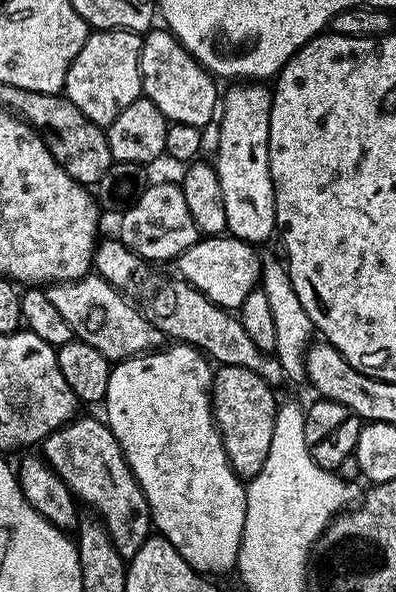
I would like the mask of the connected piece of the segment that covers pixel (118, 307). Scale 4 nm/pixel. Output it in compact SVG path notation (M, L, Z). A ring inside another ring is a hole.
M118 238L101 239L97 243L96 251L93 253L93 267L111 284L107 284L100 276L89 274L80 280L64 280L60 284L51 285L47 293L55 309L62 314L67 326L70 326L73 337L86 342L86 346L94 346L94 350L98 350L98 354L105 356L108 361L128 360L131 356L143 356L146 352L159 349L165 343L164 332L170 332L175 339L206 352L208 358L217 365L242 366L244 369L254 370L274 388L279 388L287 380L288 372L285 366L276 359L278 357L275 355L258 350L258 346L246 334L237 315L210 302L205 295L184 280L173 278L170 282L164 281L156 271L152 270L153 265L149 261L134 254ZM115 287L140 300L149 300L148 312L156 324L151 324Z

